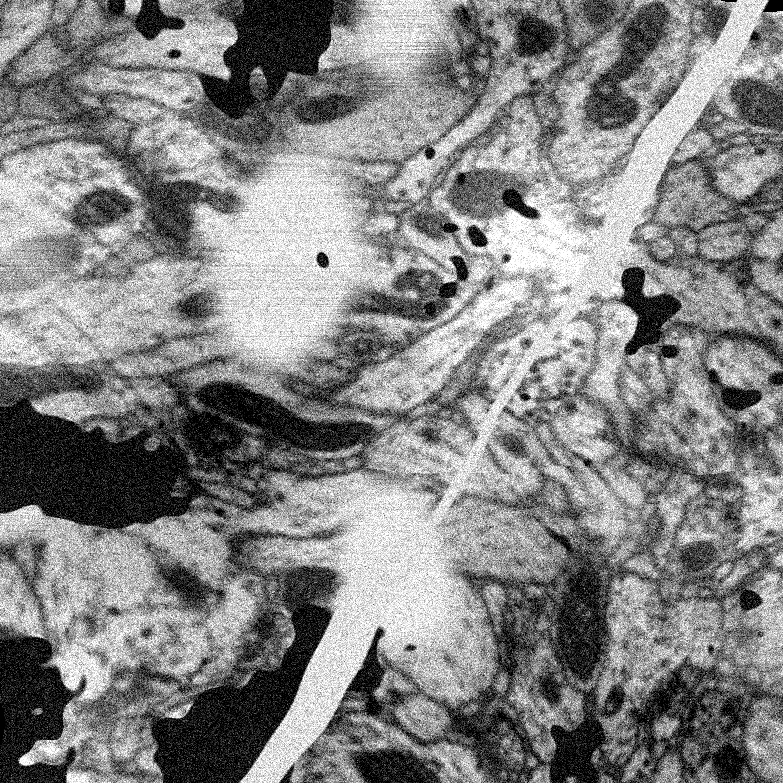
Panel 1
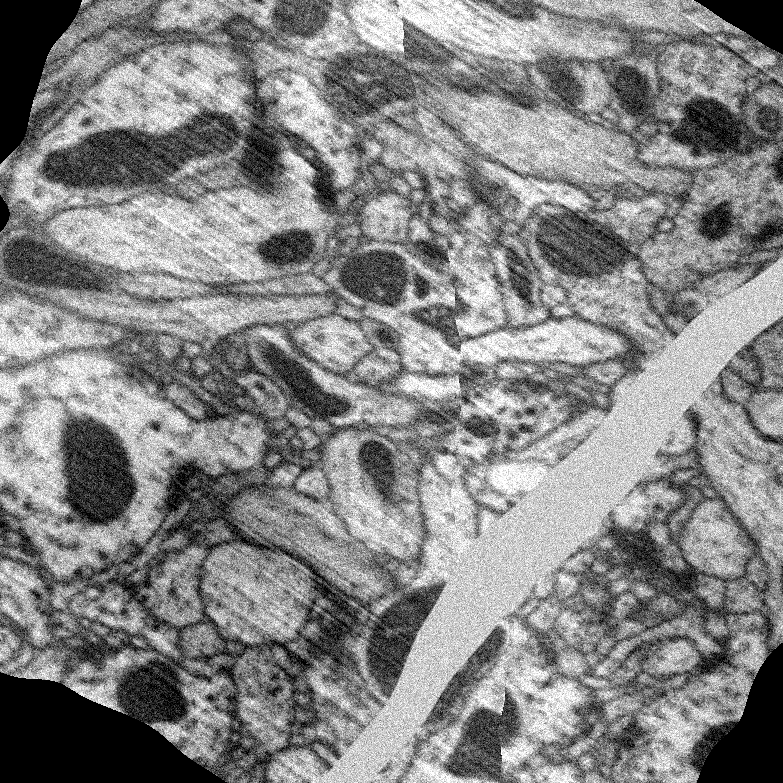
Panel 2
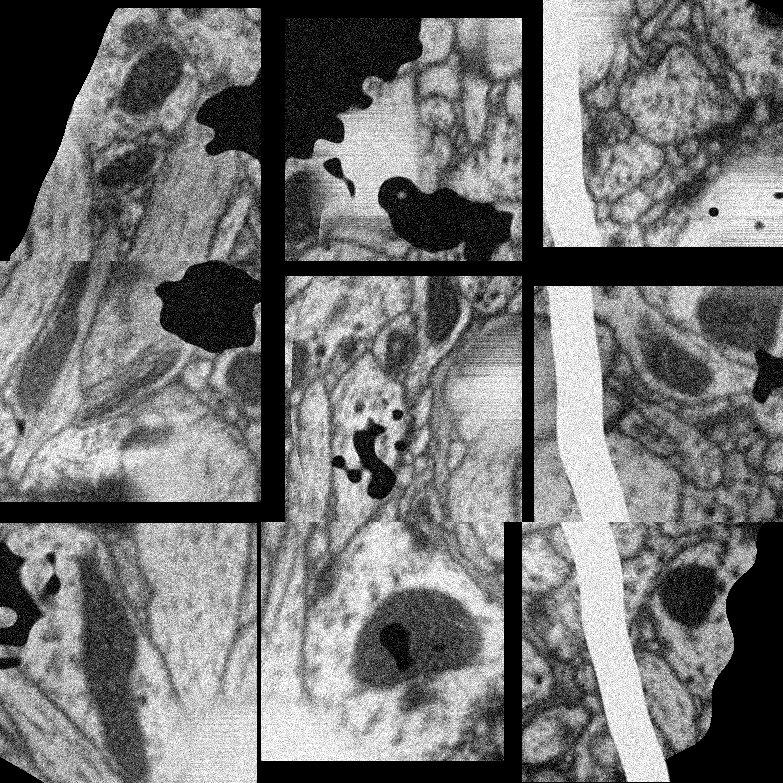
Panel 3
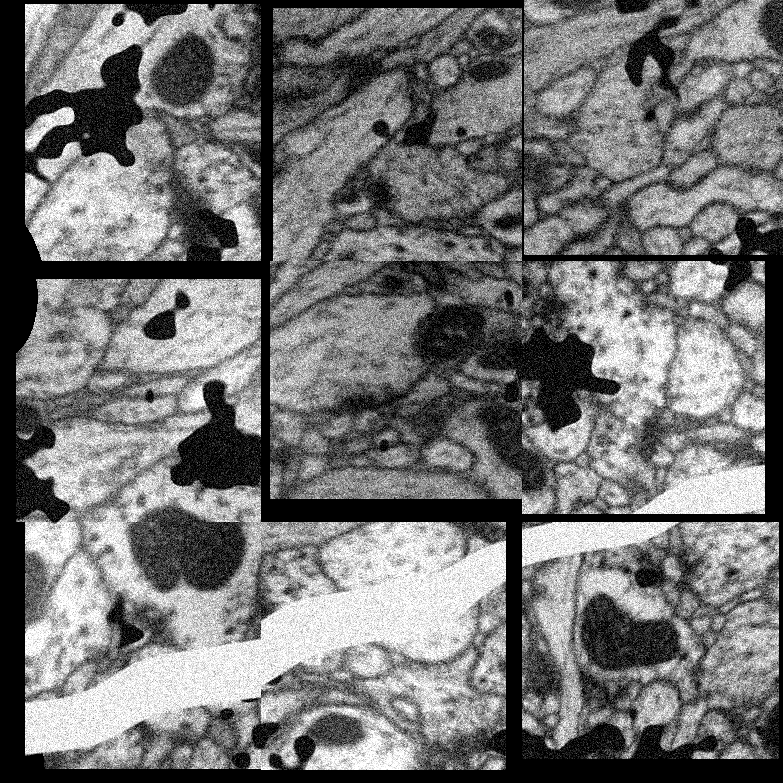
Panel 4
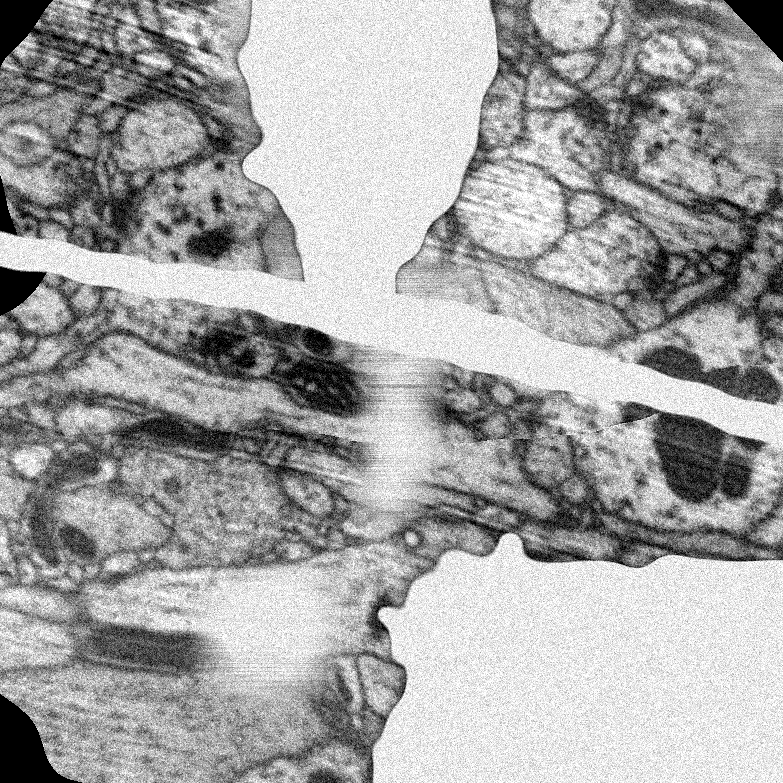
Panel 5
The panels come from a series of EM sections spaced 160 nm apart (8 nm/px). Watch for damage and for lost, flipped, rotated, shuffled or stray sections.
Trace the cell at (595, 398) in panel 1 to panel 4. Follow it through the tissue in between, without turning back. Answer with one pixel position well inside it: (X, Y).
(667, 245)

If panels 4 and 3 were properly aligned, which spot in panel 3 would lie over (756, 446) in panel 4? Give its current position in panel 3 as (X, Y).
(657, 31)

